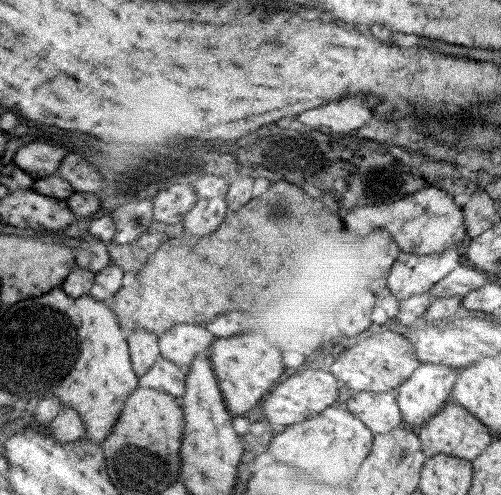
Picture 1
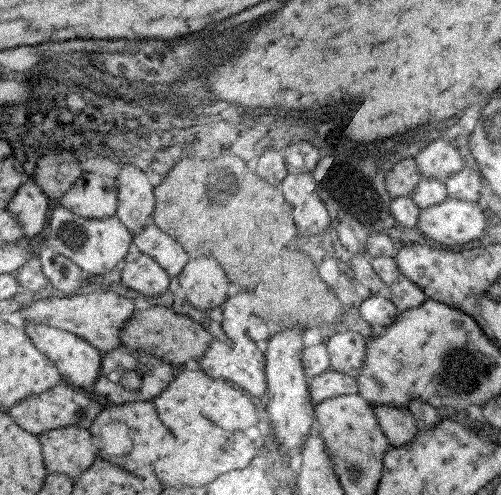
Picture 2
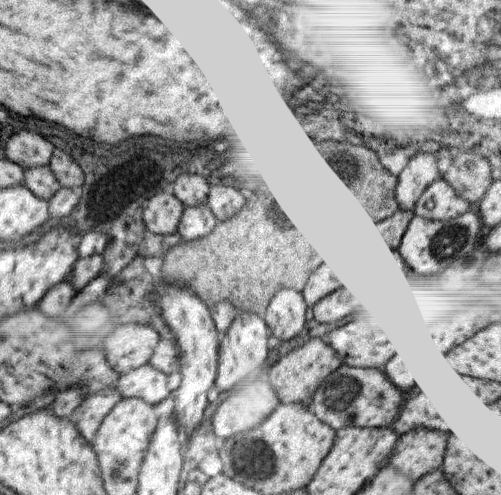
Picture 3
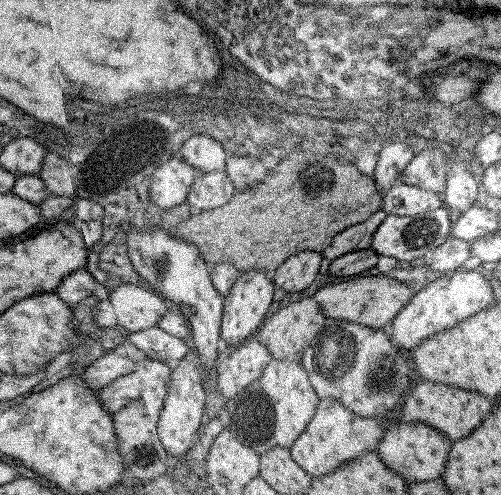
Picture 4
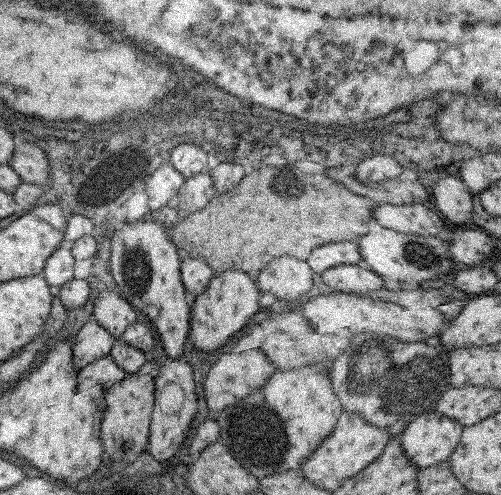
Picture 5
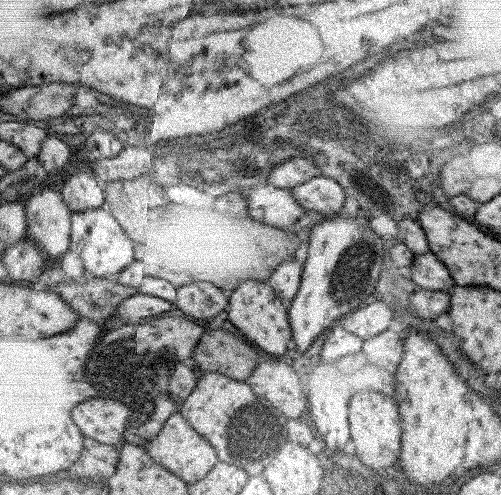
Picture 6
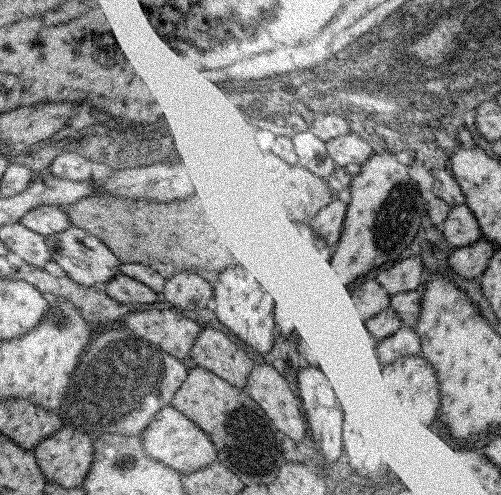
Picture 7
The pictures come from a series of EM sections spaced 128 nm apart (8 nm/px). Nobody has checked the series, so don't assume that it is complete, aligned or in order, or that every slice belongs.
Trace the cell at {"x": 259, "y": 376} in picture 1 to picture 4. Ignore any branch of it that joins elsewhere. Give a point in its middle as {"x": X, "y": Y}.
{"x": 249, "y": 301}

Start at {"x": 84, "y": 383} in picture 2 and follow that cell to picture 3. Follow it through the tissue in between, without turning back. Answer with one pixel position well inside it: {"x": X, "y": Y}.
{"x": 448, "y": 332}

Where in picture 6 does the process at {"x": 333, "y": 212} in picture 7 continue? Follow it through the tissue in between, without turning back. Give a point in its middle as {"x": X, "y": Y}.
{"x": 285, "y": 281}

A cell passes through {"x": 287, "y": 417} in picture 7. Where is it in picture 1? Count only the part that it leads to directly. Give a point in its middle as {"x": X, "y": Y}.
{"x": 309, "y": 392}

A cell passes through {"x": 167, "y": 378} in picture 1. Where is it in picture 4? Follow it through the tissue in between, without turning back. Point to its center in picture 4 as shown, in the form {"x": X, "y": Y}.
{"x": 159, "y": 346}

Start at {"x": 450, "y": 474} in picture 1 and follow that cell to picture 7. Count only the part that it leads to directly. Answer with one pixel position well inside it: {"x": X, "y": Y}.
{"x": 63, "y": 456}

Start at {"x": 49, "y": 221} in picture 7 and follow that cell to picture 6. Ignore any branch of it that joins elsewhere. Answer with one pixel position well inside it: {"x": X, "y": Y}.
{"x": 81, "y": 191}

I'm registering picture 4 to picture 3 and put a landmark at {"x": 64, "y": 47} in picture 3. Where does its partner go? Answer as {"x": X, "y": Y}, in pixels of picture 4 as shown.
{"x": 74, "y": 7}

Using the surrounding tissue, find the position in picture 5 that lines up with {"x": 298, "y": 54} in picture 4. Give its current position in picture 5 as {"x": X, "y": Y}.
{"x": 312, "y": 76}

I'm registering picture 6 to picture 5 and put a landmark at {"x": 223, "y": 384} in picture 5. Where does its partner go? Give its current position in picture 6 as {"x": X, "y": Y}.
{"x": 280, "y": 394}

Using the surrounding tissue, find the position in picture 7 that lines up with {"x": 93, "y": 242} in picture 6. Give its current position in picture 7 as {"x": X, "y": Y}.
{"x": 67, "y": 254}

